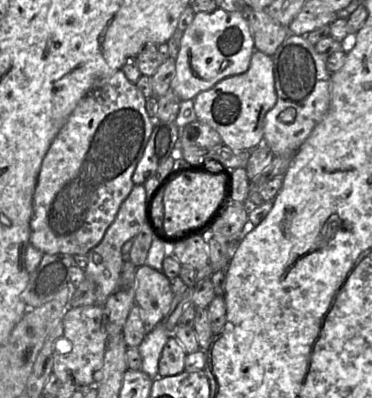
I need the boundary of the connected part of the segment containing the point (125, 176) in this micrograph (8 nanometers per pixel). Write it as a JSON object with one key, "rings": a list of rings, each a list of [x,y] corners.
{"rings":[[[121,70],[116,71],[108,77],[97,80],[90,91],[78,103],[43,157],[33,194],[33,214],[30,221],[30,244],[44,254],[61,253],[70,255],[87,255],[92,248],[98,245],[103,239],[108,227],[115,220],[121,204],[129,196],[135,185],[132,181],[132,176],[144,153],[153,129],[154,120],[147,113],[145,96],[137,88],[136,84],[131,83],[127,79]]]}

